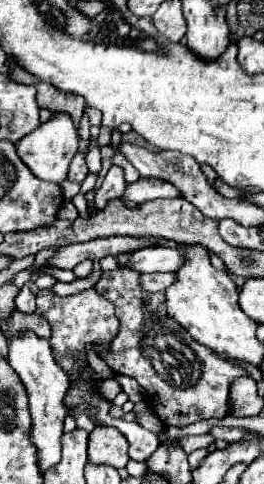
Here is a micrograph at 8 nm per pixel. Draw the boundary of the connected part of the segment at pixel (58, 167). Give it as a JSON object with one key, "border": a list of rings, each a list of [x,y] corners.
{"border":[[[53,113],[49,121],[41,123],[35,131],[25,135],[17,143],[17,155],[31,169],[31,173],[43,181],[53,183],[63,183],[67,179],[69,163],[77,151],[79,151],[79,133],[71,117],[67,117],[67,113]]]}

